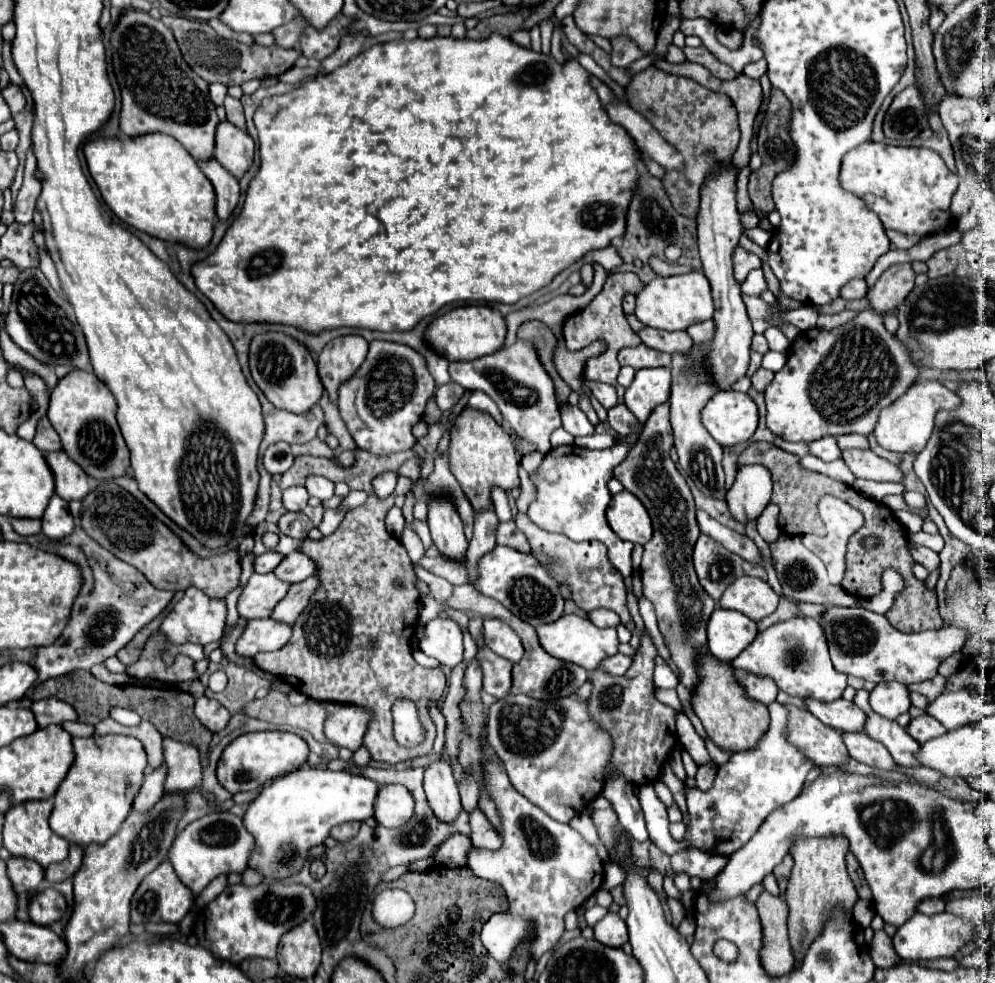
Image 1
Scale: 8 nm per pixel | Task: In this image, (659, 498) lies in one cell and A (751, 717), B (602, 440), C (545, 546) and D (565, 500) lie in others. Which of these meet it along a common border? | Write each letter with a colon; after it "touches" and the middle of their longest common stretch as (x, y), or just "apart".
A: touches (699, 671)
B: apart
C: apart
D: touches (625, 457)

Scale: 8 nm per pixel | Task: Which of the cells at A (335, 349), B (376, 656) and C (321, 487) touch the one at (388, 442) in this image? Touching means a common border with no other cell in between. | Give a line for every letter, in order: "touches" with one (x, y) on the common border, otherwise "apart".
A: touches (353, 374)
B: touches (382, 454)
C: apart

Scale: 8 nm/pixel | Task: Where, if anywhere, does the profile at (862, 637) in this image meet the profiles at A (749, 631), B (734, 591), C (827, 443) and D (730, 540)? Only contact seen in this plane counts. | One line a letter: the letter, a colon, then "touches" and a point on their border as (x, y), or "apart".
A: apart
B: apart
C: apart
D: apart

